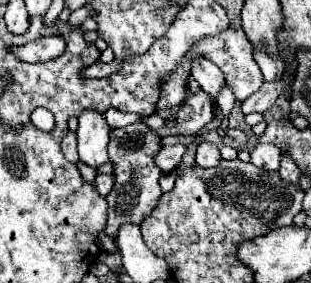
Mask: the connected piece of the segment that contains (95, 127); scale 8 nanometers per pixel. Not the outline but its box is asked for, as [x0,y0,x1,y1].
[77,111,109,169]

